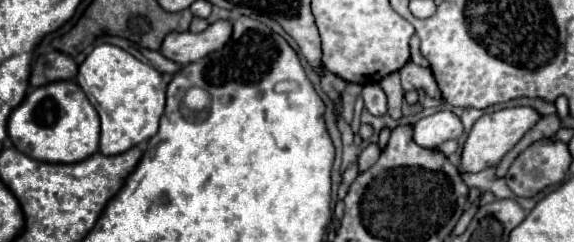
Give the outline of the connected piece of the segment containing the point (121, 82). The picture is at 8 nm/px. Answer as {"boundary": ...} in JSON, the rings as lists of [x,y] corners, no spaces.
{"boundary":[[[103,43],[97,45],[79,65],[76,81],[90,103],[99,111],[100,153],[121,154],[131,145],[147,141],[155,135],[159,127],[159,117],[165,111],[166,84],[163,83],[161,73],[155,71],[151,65],[141,63],[121,47]]]}

